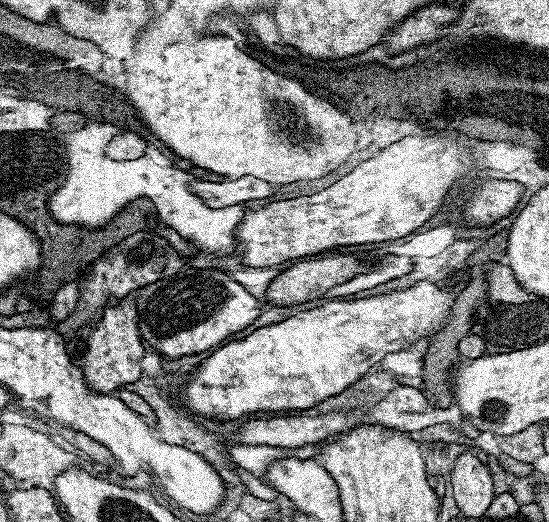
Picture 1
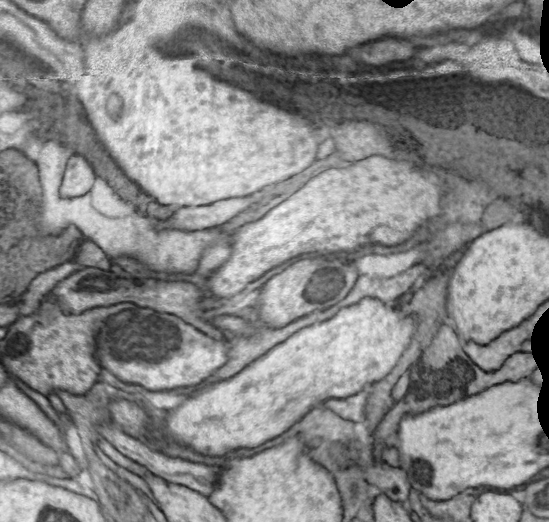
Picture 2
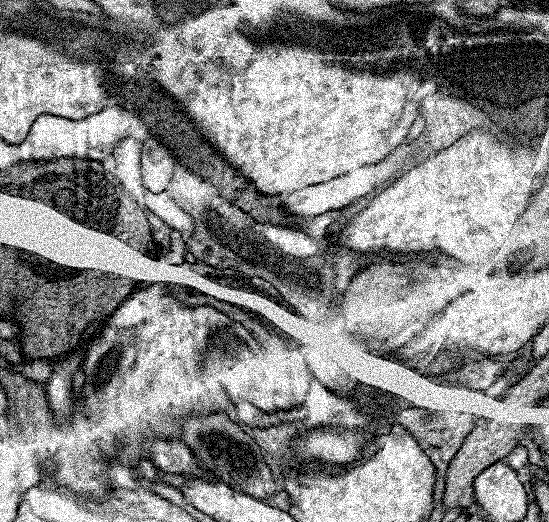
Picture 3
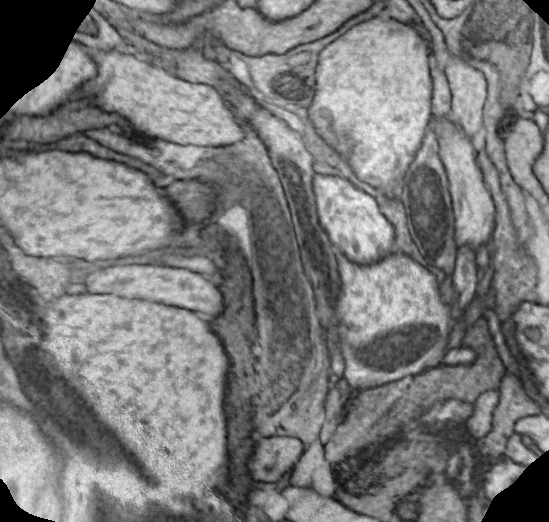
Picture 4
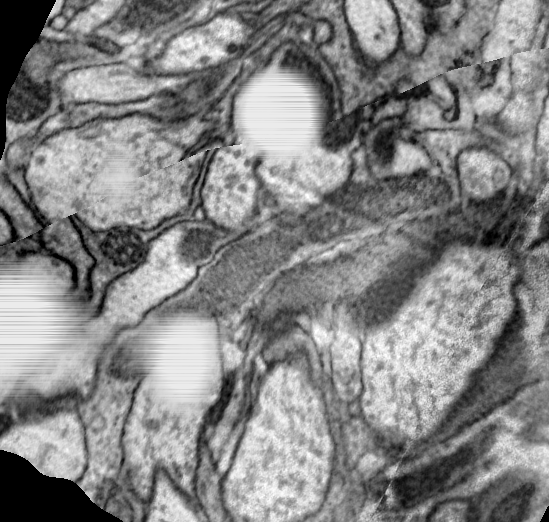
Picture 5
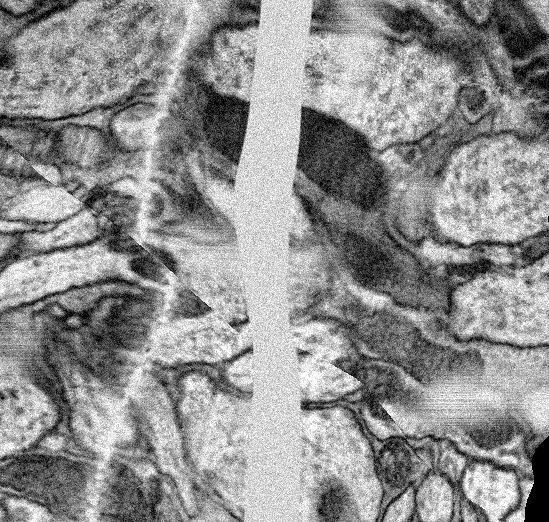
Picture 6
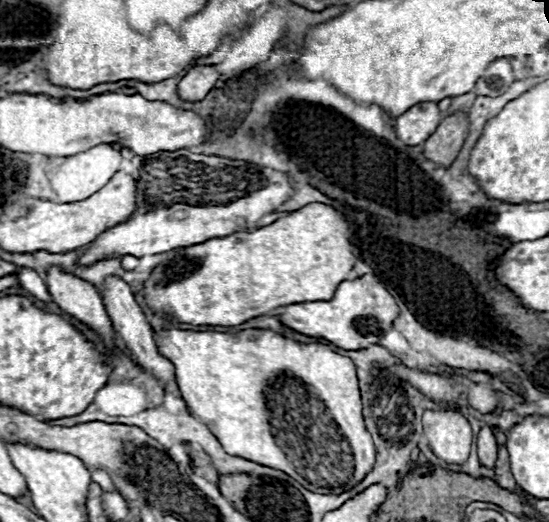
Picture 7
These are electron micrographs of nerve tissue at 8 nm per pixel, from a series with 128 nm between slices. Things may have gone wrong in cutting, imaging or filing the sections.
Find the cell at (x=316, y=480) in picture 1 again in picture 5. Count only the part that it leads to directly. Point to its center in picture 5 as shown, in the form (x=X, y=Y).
(x=224, y=37)

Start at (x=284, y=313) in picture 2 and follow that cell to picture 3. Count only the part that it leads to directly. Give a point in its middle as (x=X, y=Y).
(x=370, y=292)

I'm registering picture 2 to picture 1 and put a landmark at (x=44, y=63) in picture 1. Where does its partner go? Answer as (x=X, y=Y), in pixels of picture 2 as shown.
(x=5, y=72)

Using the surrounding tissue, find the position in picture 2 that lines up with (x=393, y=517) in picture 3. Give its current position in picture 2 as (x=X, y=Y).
(x=295, y=516)

